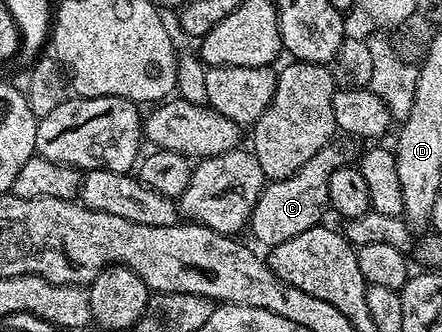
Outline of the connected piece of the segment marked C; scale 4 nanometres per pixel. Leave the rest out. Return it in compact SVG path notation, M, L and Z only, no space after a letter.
M335 148L317 151L317 155L313 155L313 159L293 175L264 184L249 222L249 233L264 247L285 243L285 239L293 239L293 235L301 235L301 231L309 231L324 220L323 212L329 209L329 179L335 169L348 164L346 155Z

